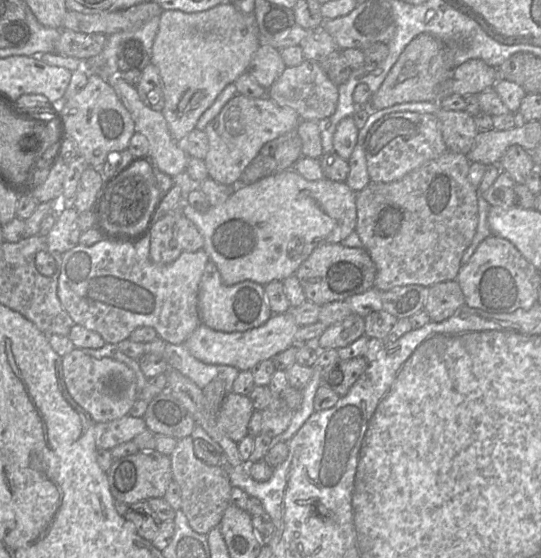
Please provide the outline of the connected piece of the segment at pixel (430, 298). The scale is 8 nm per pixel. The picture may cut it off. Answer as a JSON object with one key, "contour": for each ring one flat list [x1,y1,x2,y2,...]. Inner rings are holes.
{"contour":[[455,279,429,287,423,310,427,312,431,321,442,322,450,318,464,304,463,292]]}

